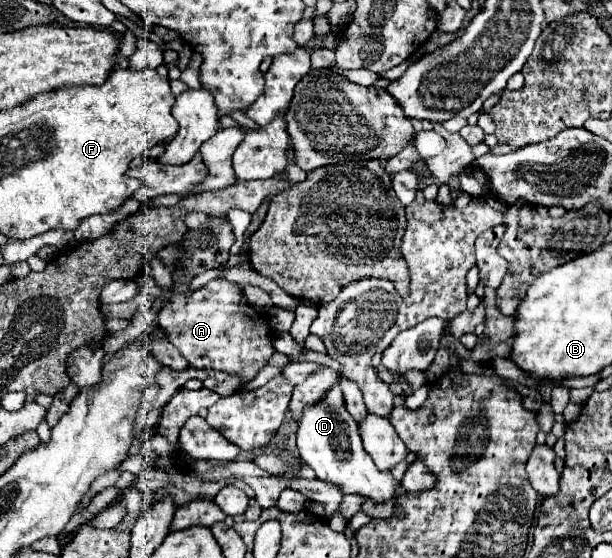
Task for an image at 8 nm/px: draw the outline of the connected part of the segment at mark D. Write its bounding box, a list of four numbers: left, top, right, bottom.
[297,386,397,502]

